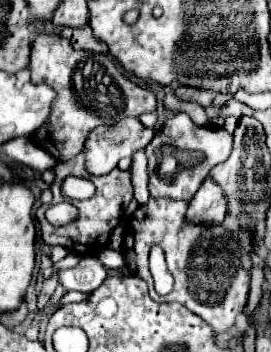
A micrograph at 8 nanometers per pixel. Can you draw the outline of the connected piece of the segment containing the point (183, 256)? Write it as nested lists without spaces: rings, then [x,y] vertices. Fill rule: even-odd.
[[[150,198],[148,204],[138,206],[134,212],[126,238],[122,244],[124,256],[126,256],[126,266],[130,272],[140,276],[142,280],[148,282],[150,296],[156,302],[180,302],[184,304],[190,312],[198,314],[208,322],[214,330],[214,334],[226,332],[228,328],[234,326],[236,316],[244,310],[248,302],[248,288],[250,288],[250,276],[246,270],[242,270],[240,256],[244,254],[242,242],[232,242],[230,246],[230,234],[222,226],[200,226],[200,224],[186,224],[184,214],[186,214],[188,202],[178,202],[178,200],[154,200]],[[152,246],[160,246],[166,254],[168,268],[174,276],[174,290],[168,296],[158,296],[154,292],[154,282],[152,274],[148,270],[148,254]]]

